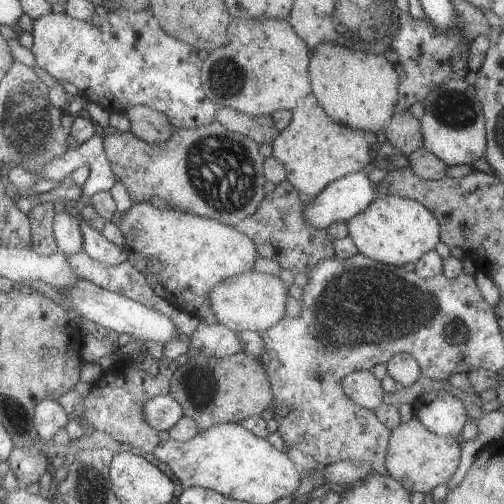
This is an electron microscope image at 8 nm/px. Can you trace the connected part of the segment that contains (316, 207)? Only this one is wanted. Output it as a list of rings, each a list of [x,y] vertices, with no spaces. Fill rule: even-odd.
[[[357,172],[332,182],[318,197],[304,205],[305,218],[317,228],[329,229],[335,222],[349,222],[357,214],[365,212],[379,197],[377,183],[369,180],[368,174]]]

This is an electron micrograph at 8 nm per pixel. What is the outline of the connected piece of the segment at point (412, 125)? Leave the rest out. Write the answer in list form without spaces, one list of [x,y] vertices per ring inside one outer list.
[[[409,110],[397,113],[386,126],[385,133],[387,140],[395,144],[405,156],[424,146],[423,124]]]

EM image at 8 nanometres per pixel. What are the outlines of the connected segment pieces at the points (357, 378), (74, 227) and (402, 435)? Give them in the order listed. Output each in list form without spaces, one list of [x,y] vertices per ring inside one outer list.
[[[355,371],[342,382],[346,393],[362,407],[376,411],[383,406],[386,390],[382,380],[371,371]]]
[[[65,210],[55,218],[54,233],[57,244],[67,256],[79,254],[84,250],[82,221],[79,222],[77,219],[73,214],[69,214]]]
[[[416,416],[392,430],[386,466],[390,475],[401,480],[410,493],[431,493],[439,484],[449,484],[458,473],[462,462],[462,446],[463,443],[457,442],[453,436],[443,436],[429,430]]]

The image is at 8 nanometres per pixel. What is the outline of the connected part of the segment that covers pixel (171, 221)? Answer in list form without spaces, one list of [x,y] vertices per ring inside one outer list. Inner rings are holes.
[[[150,201],[134,203],[133,208],[127,214],[117,211],[112,221],[121,228],[123,234],[126,234],[128,242],[125,248],[131,254],[130,261],[139,270],[145,271],[148,258],[155,257],[162,263],[162,271],[157,276],[151,275],[149,277],[151,286],[157,290],[157,282],[159,282],[163,290],[167,290],[170,294],[170,298],[165,298],[166,301],[169,301],[173,306],[179,306],[179,308],[185,302],[190,313],[198,315],[201,320],[210,325],[219,324],[218,316],[211,306],[211,292],[220,282],[253,269],[255,261],[260,257],[257,244],[247,234],[237,230],[237,227],[180,209],[155,208]]]

